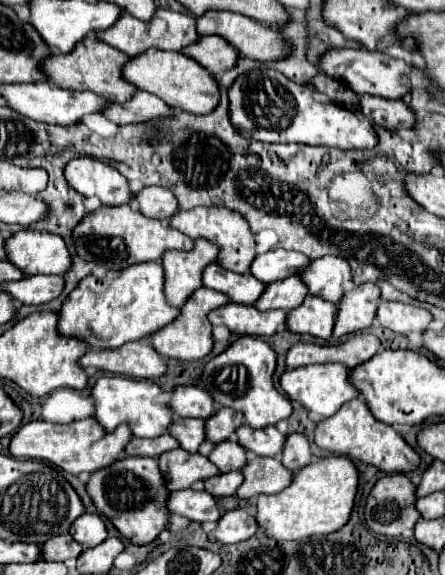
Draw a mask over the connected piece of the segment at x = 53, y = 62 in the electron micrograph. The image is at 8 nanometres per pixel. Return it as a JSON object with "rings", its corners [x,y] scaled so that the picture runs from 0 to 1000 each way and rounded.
{"rings":[[[198,61],[198,68],[184,68],[171,78],[171,89],[157,89],[153,96],[144,92],[108,96],[108,103],[99,103],[94,110],[94,123],[99,130],[108,130],[108,141],[130,151],[144,151],[157,158],[207,158],[216,165],[234,165],[234,172],[243,176],[279,179],[301,162],[301,148],[279,141],[270,123],[288,103],[292,99],[279,96],[274,89],[261,89],[256,82],[243,82],[234,71],[216,68],[211,61]]]}

